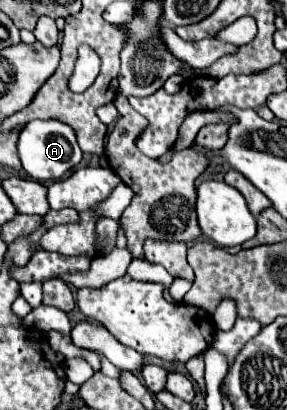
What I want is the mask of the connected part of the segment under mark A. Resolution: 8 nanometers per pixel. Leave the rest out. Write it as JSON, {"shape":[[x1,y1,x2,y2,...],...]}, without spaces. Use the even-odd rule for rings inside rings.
{"shape":[[37,119,31,121,23,127,19,133,19,159,23,163,23,169,37,181,53,181,61,179,65,173,75,169,81,163,81,149,75,137,73,127,61,121,51,121,51,119]]}

